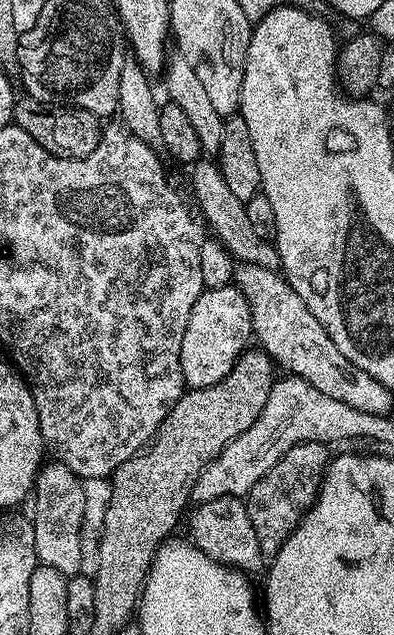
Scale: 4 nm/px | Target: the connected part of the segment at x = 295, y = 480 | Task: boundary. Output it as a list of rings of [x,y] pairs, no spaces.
[[[319,441],[295,445],[263,478],[255,481],[249,494],[244,496],[245,508],[251,517],[262,556],[273,556],[297,528],[301,516],[313,506],[317,499],[317,490],[321,488],[322,474],[328,467],[330,458],[330,448]]]

